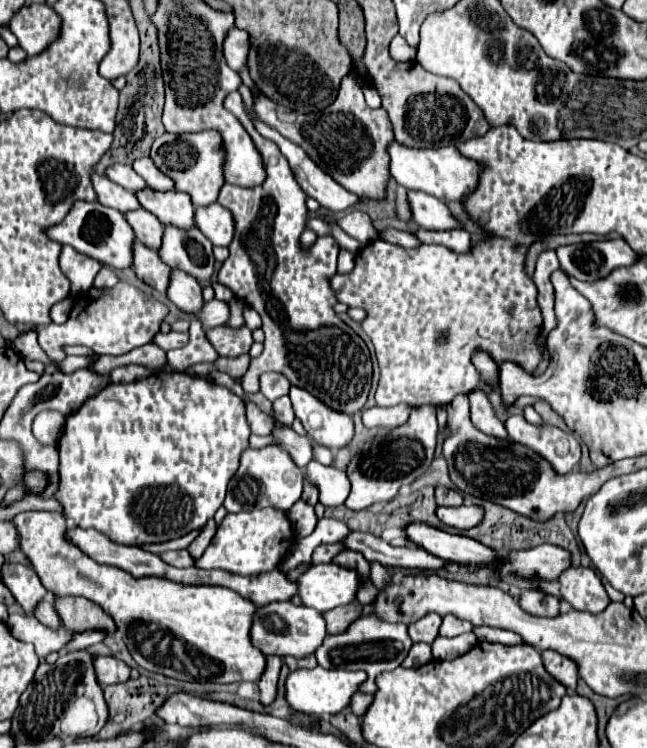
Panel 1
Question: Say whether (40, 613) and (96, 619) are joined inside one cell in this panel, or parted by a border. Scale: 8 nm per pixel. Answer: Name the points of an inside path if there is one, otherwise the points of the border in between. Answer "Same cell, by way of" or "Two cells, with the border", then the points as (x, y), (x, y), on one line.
Two cells, with the border (54, 596), (55, 611), (57, 612), (58, 618), (61, 618), (62, 626)

